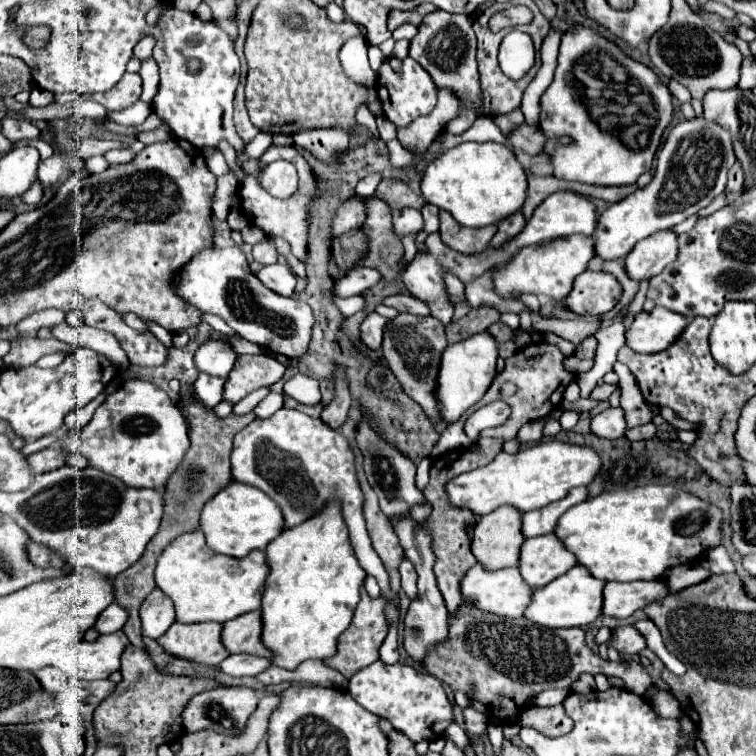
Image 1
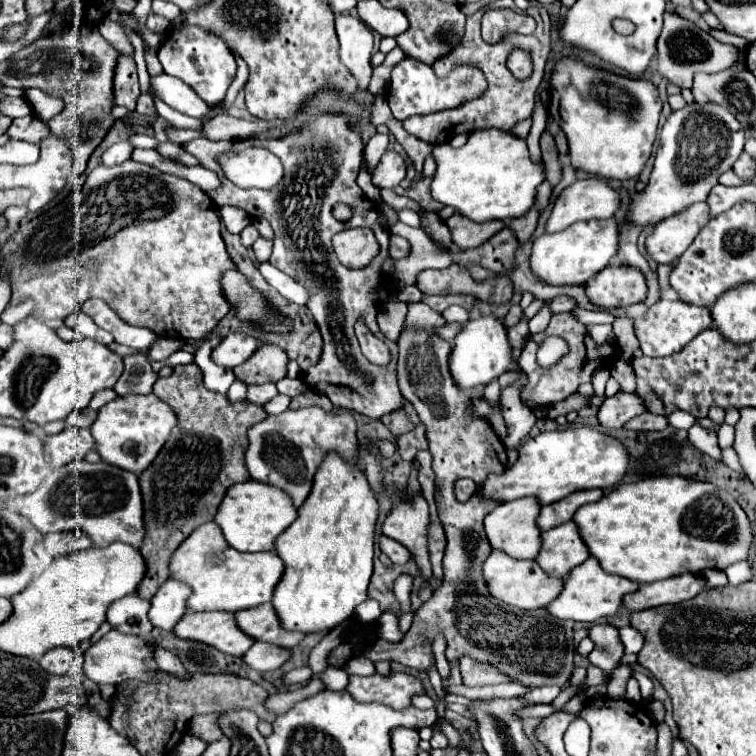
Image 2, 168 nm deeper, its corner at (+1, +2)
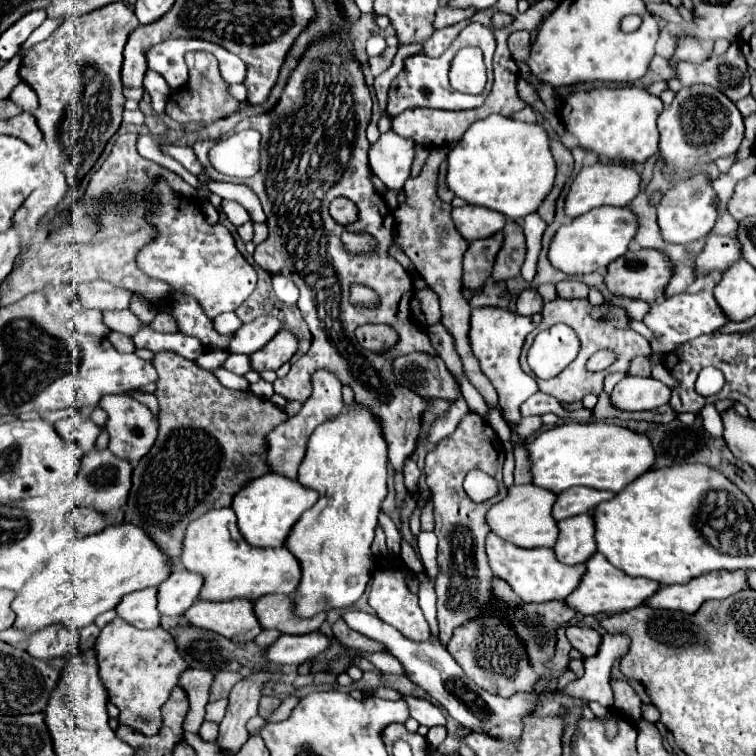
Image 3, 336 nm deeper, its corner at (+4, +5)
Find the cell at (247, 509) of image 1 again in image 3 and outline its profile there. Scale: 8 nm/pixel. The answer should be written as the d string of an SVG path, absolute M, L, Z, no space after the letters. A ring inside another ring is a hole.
M278 473L262 475L236 493L232 509L238 517L238 529L254 547L282 547L300 515L318 501L318 493Z

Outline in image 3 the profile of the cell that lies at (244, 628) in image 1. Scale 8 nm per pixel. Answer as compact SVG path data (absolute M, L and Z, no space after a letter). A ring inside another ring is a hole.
M270 593L254 601L256 615L260 619L260 625L264 629L278 629L288 635L302 635L320 629L320 625L326 621L326 613L318 613L310 619L300 619L294 615L294 599L288 595Z

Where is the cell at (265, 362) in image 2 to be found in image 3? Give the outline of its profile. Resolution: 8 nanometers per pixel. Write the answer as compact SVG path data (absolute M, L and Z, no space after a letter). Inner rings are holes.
M282 329L280 333L276 333L276 337L264 349L258 349L256 353L250 355L252 367L256 371L264 371L264 369L276 371L280 365L290 361L296 351L298 351L296 337L292 333L288 333L286 329Z

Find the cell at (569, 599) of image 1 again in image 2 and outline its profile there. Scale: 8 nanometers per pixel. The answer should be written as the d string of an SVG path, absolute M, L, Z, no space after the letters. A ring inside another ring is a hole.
M591 556L587 558L583 564L575 566L567 576L565 576L565 584L563 584L563 592L551 600L551 604L547 604L547 610L551 612L551 616L559 618L559 620L579 620L579 622L595 622L603 616L613 616L619 610L621 598L627 592L637 590L639 584L625 580L621 576L613 576L601 570L599 562Z

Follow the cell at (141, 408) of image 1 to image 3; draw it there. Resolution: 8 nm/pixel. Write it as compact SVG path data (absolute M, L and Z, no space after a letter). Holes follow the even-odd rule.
M108 395L102 397L100 405L108 413L108 423L104 429L110 433L110 451L136 465L150 451L158 433L158 423L154 421L150 409L130 395Z

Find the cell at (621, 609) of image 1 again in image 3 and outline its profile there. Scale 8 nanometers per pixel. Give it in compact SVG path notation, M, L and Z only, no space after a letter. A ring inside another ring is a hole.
M716 571L704 573L684 585L664 585L652 595L648 605L656 609L678 609L696 613L704 601L726 599L748 587L746 571Z

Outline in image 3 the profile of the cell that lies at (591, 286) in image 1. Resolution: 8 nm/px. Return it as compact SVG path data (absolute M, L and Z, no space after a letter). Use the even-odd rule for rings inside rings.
M638 249L638 251L628 251L624 257L618 257L608 265L608 273L604 275L604 281L608 289L616 295L626 295L632 299L642 299L642 301L656 301L664 295L664 289L674 273L674 263L658 249Z

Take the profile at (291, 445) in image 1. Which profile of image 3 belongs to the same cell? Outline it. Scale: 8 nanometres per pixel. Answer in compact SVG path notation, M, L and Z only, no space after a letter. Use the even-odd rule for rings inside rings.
M318 369L314 373L314 381L312 381L312 393L308 397L308 401L303 403L302 411L296 415L296 417L290 417L286 423L278 425L270 435L268 435L268 441L270 441L270 449L268 449L268 465L272 467L274 473L280 473L280 475L286 475L290 479L296 479L298 475L298 467L304 459L304 453L306 453L306 445L308 445L308 439L312 435L312 431L336 417L342 409L344 409L344 401L342 401L342 383L338 381L336 375L332 375L330 371L326 369Z

